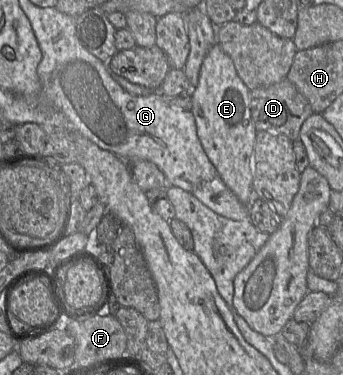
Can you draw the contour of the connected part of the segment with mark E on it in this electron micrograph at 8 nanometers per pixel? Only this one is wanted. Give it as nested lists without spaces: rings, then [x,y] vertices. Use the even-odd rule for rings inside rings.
[[[215,44],[205,56],[191,99],[197,136],[206,155],[227,187],[250,208],[254,202],[253,151],[257,133],[251,117],[250,90],[219,44]]]

